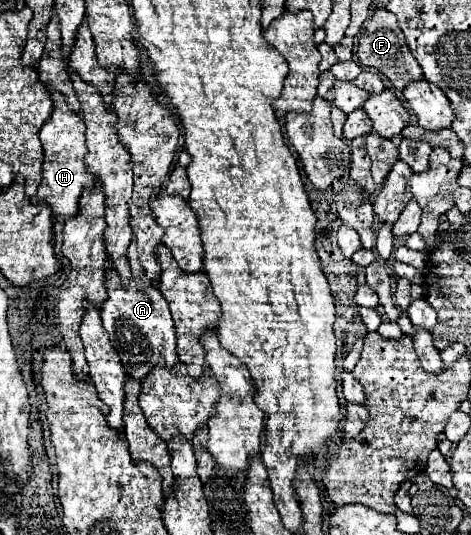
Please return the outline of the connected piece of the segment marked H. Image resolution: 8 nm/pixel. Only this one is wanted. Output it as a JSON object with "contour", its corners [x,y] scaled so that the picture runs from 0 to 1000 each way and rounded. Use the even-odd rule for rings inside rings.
{"contour":[[[110,170],[115,207],[106,222],[85,241],[85,264],[93,275],[93,308],[89,308],[89,342],[81,361],[64,372],[72,383],[93,376],[110,391],[115,409],[149,409],[170,398],[170,368],[183,353],[200,350],[200,331],[178,312],[183,264],[178,264],[178,226],[170,215],[153,211],[123,170]]]}

